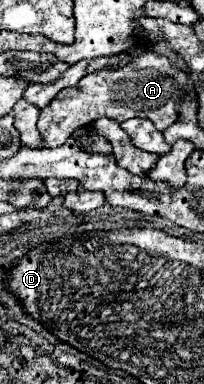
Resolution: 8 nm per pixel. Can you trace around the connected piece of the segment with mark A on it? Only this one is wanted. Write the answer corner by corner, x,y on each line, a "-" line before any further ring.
154,50
140,54
136,60
128,62
122,68
96,70
84,76
76,86
60,90
58,96
40,110
38,130
44,138
44,146
62,146
76,128
88,126
102,116
112,118
120,124
130,118
148,118
154,122
156,130
164,132
168,128
168,122
176,120
176,106
184,98
184,80
188,80
188,74
176,70
166,56

